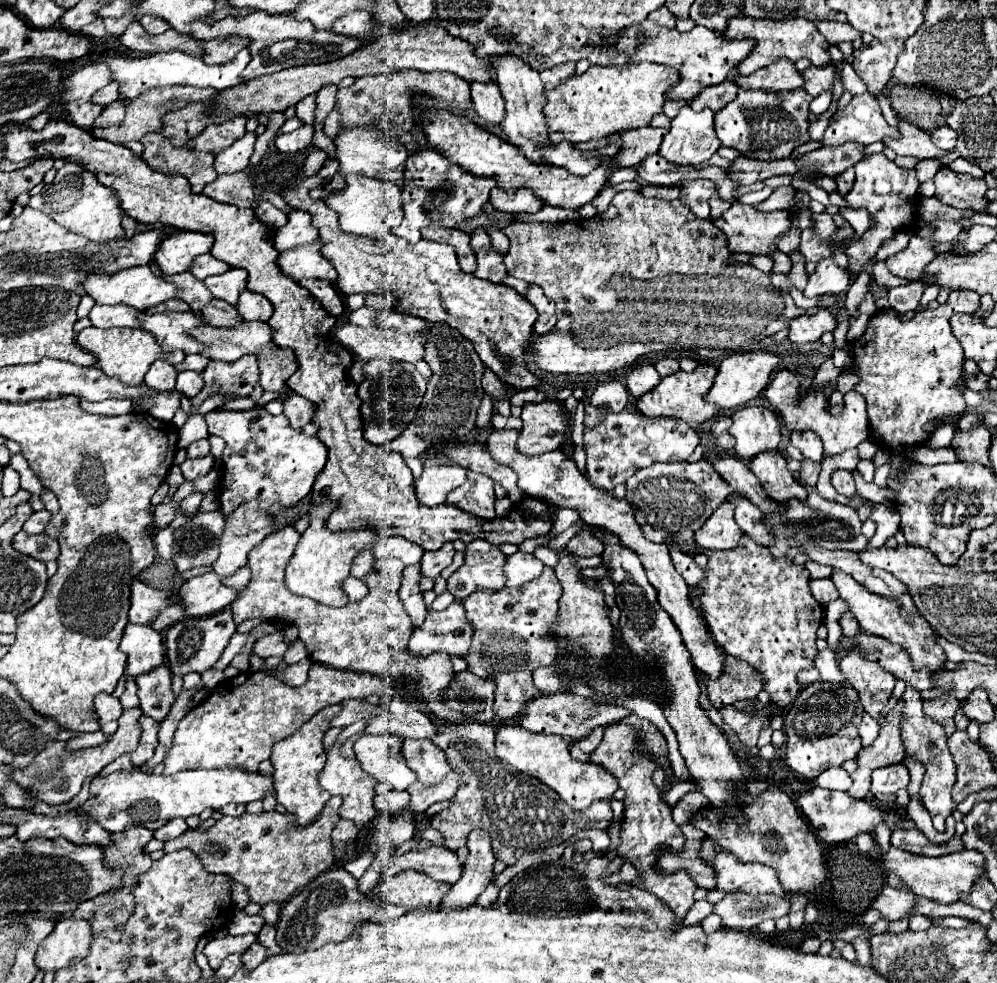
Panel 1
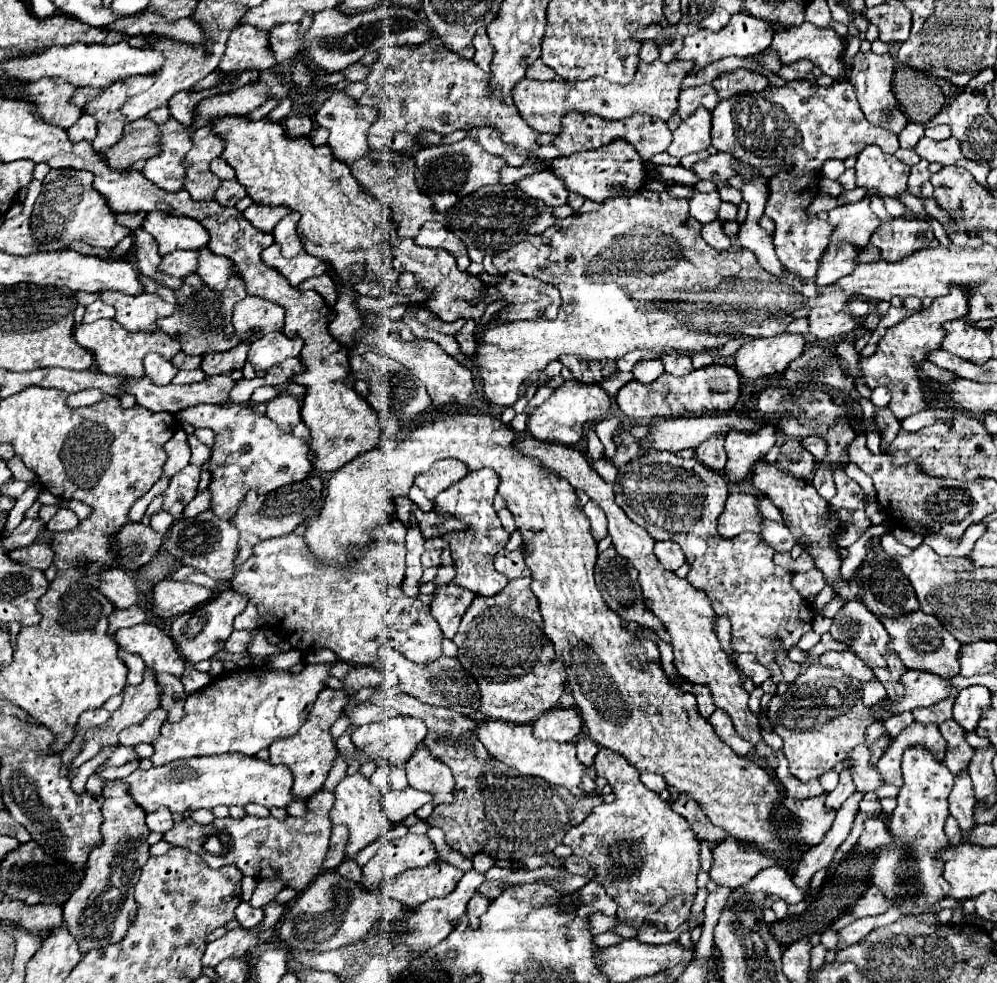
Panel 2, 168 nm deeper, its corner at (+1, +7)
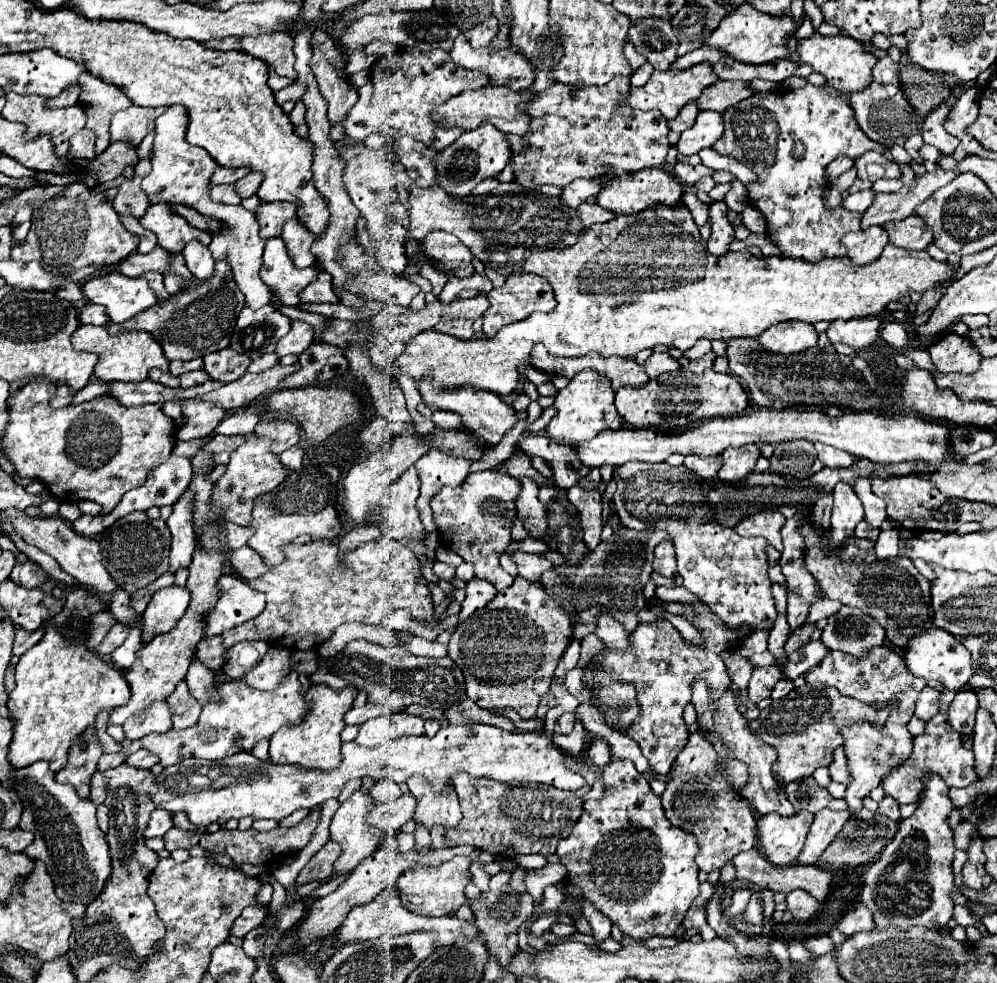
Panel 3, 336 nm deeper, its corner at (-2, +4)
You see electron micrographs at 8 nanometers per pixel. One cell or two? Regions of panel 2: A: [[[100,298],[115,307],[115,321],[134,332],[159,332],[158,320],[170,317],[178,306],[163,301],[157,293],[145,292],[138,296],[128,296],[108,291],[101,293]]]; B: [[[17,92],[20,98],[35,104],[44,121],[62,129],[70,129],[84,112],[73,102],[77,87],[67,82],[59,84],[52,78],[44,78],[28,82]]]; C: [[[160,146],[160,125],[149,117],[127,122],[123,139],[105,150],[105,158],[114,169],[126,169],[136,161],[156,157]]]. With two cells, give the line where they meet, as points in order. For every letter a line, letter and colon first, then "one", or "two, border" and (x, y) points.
A: one
B: one
C: one

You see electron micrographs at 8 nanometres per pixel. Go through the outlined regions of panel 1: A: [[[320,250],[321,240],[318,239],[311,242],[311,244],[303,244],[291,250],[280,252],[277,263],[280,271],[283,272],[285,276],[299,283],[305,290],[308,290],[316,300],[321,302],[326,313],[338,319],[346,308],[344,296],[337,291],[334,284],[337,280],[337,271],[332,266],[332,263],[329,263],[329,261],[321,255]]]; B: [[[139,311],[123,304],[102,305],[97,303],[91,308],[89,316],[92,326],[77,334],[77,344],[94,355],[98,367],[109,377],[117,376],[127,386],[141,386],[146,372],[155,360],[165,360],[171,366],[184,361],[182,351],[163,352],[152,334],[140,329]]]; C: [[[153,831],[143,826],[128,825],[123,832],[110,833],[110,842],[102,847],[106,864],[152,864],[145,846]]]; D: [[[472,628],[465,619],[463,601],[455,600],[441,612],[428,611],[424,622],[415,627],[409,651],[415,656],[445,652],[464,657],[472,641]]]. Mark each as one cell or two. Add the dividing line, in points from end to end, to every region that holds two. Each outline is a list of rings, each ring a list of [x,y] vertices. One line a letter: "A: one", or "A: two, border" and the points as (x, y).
A: two, border (298, 282), (303, 278), (319, 278), (328, 279), (333, 283)
B: two, border (92, 326), (104, 329), (116, 326), (138, 327)
C: one
D: one

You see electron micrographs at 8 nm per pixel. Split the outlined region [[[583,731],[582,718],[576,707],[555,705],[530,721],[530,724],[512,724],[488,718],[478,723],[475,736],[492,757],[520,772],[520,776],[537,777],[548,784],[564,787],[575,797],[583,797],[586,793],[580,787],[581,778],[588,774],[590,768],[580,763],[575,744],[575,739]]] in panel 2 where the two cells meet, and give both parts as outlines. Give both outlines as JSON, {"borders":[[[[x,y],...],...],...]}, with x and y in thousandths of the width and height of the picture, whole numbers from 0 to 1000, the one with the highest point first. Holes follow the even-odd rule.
{"borders":[[[[561,717],[543,725],[532,738],[537,751],[561,755],[577,755],[586,744],[580,721]]],[[[491,730],[479,736],[476,749],[493,770],[522,785],[522,789],[539,790],[550,798],[566,801],[577,811],[587,810],[588,807],[582,801],[583,791],[590,787],[592,781],[582,776],[577,755],[544,753],[536,750],[532,737],[514,737]]]]}

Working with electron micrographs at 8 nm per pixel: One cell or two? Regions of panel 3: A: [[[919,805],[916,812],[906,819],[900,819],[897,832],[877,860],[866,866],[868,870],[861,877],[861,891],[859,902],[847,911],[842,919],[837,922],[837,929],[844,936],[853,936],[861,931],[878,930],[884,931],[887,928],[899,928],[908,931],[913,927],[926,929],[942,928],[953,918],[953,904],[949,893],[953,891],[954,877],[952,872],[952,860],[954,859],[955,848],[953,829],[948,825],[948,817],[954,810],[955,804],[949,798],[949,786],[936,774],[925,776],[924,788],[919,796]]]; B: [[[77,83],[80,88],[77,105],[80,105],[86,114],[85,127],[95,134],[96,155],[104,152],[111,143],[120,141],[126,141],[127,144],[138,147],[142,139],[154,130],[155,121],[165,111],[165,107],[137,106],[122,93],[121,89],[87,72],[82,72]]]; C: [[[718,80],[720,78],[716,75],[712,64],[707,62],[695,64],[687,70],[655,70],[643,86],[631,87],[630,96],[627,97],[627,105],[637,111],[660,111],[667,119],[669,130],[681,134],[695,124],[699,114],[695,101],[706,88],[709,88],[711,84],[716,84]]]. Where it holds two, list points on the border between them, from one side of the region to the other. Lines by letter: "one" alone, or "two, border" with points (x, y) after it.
A: two, border (859, 901), (872, 914), (876, 928)
B: two, border (133, 103), (123, 109), (119, 109), (111, 117), (108, 126), (109, 140), (111, 142)
C: two, border (694, 101), (689, 101), (675, 116), (667, 119)

